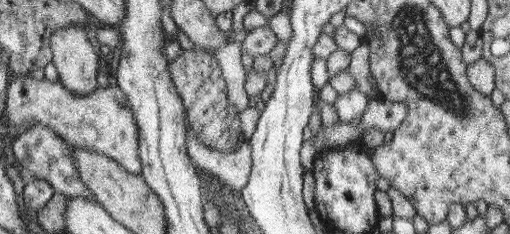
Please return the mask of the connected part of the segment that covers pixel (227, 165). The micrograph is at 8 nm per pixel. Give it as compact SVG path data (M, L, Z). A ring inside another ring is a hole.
M186 117L184 118L184 123L186 123L186 154L193 166L202 169L202 171L206 171L206 173L213 174L218 181L224 183L228 188L240 192L246 185L251 170L250 145L248 145L248 141L245 140L240 148L236 148L234 152L228 154L222 151L214 151L206 148L204 144L194 139L192 128L188 125Z

